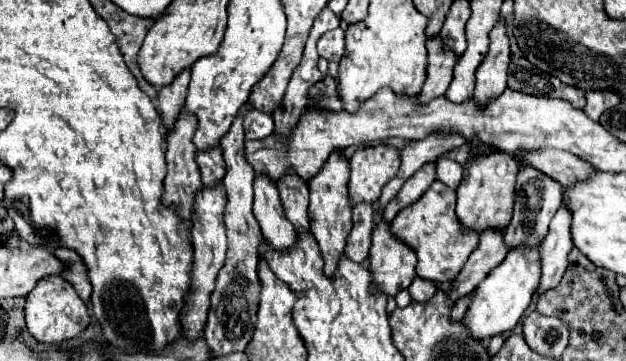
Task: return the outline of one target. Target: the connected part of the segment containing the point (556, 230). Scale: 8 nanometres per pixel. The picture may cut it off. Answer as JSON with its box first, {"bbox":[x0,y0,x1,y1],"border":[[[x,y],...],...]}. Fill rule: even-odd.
{"bbox":[538,205,572,291],"border":[[[562,205],[552,223],[550,231],[544,237],[544,243],[540,247],[542,255],[542,279],[538,291],[546,291],[550,287],[556,287],[568,267],[568,253],[572,251],[572,235],[570,235],[570,225],[572,225],[572,213]]]}

